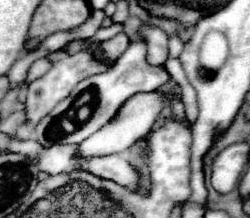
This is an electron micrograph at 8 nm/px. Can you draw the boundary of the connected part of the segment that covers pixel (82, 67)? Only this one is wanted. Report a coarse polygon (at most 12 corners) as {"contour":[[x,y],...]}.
{"contour":[[91,43],[81,53],[55,51],[51,71],[29,83],[27,123],[71,93],[77,81],[109,69],[93,61]]}

